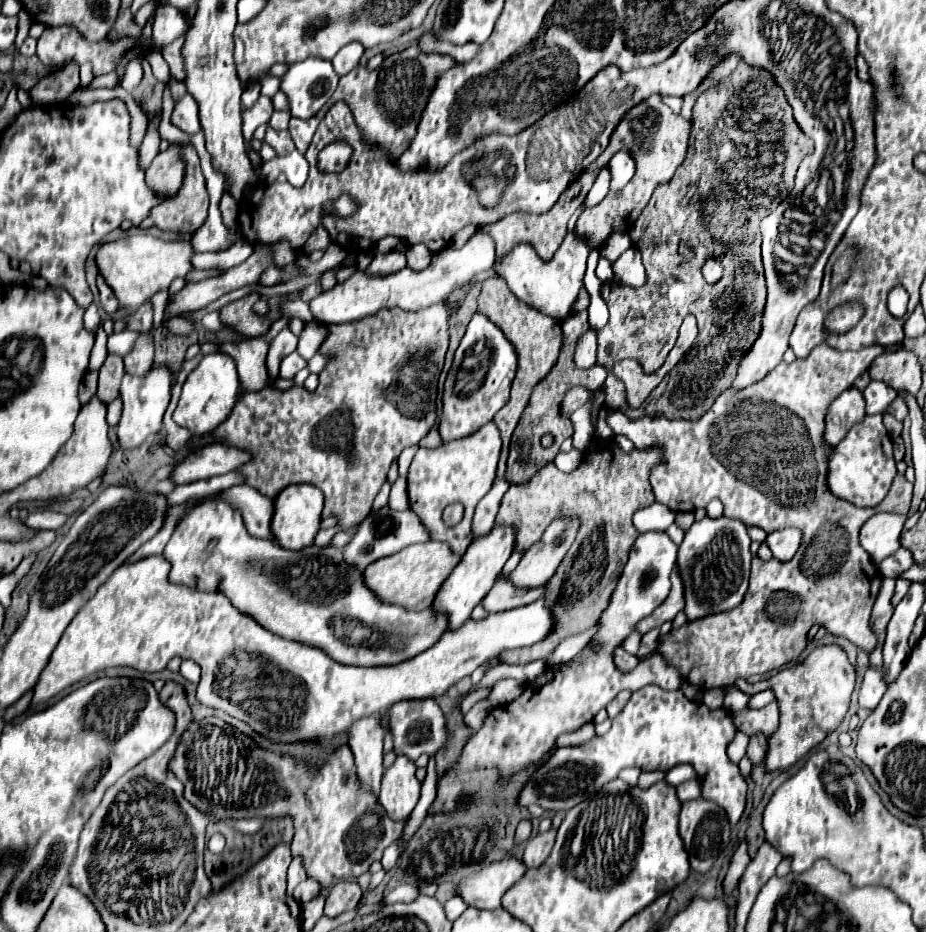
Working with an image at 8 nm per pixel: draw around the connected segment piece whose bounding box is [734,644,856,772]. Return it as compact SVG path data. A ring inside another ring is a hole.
M824 644L824 646L816 646L804 662L796 664L792 670L780 670L778 674L774 674L772 678L768 680L760 680L760 682L746 682L746 680L736 680L734 686L746 694L756 694L760 690L766 690L766 688L772 688L774 694L776 694L776 702L778 702L778 708L780 708L780 726L778 730L768 738L768 758L766 758L766 770L768 772L774 772L774 770L786 770L790 768L792 764L796 764L802 756L806 756L816 744L820 744L828 732L836 730L848 710L848 704L850 704L850 698L852 698L852 692L856 688L856 670L854 666L848 662L846 658L846 652L836 646L836 644Z

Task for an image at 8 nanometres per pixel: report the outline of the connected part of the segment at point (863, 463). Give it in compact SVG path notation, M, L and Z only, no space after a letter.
M866 416L862 422L854 424L846 438L836 446L828 470L828 488L832 494L854 502L856 506L878 506L888 494L892 480L896 476L896 460L892 450L892 440L882 424L882 416Z

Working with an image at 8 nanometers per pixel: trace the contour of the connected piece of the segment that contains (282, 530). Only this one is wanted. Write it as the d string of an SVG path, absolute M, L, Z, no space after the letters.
M292 484L286 486L276 498L274 498L274 516L272 516L272 536L276 538L276 542L282 548L288 550L300 550L304 546L310 546L318 526L320 526L320 510L322 510L322 494L320 490L316 490L316 486L310 484Z

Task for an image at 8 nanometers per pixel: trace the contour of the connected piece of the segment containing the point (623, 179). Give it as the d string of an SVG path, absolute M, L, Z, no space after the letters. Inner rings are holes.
M620 150L612 160L610 160L610 192L622 192L624 186L630 182L634 176L634 162L628 150Z

